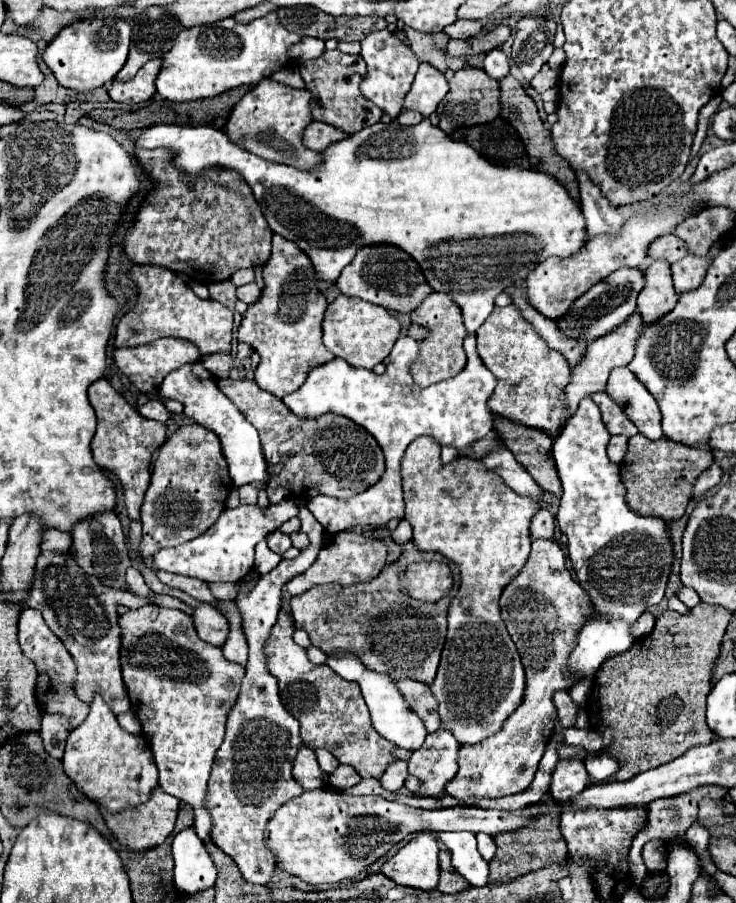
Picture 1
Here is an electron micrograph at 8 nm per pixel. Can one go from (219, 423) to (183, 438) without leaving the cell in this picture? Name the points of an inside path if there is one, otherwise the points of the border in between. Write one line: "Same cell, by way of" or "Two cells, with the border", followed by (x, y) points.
Two cells, with the border (195, 422), (218, 435), (222, 446), (222, 453), (229, 467), (233, 486)

